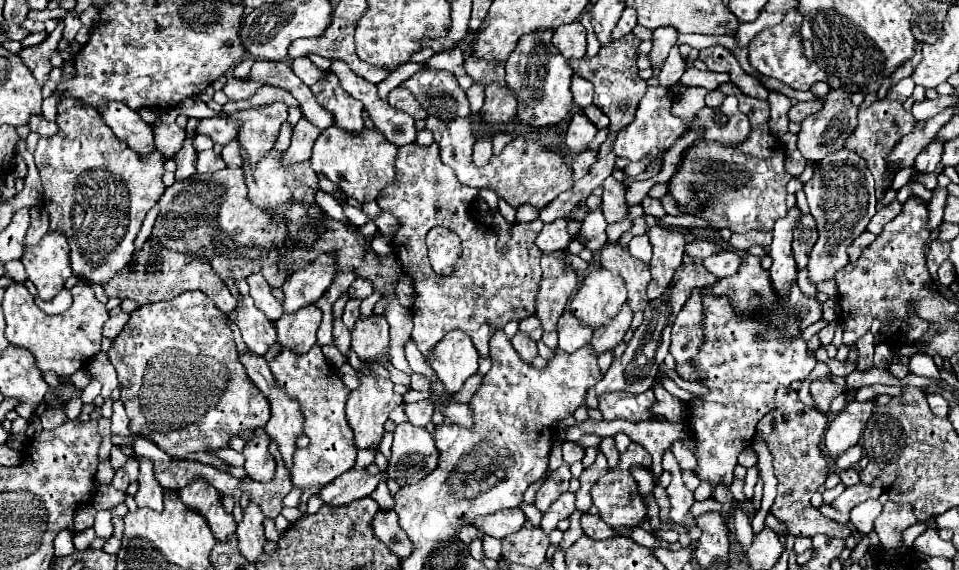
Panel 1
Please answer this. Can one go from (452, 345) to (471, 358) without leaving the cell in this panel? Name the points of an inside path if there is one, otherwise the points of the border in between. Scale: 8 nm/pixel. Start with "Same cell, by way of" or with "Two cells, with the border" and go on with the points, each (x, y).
Same cell, by way of (460, 352)

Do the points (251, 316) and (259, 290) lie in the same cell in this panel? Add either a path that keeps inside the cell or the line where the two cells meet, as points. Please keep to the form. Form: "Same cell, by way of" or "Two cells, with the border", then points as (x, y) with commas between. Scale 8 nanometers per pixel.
Two cells, with the border (249, 295), (251, 296), (251, 299), (253, 299), (256, 308), (264, 312), (264, 314), (267, 317), (269, 317), (270, 320), (275, 321)

